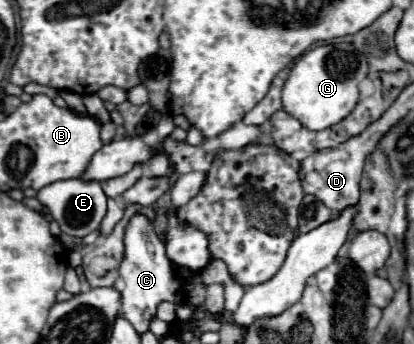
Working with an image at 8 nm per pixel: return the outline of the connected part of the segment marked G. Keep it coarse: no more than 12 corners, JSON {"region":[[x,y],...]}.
{"region":[[352,44],[302,54],[282,108],[308,130],[346,118],[368,62]]}

